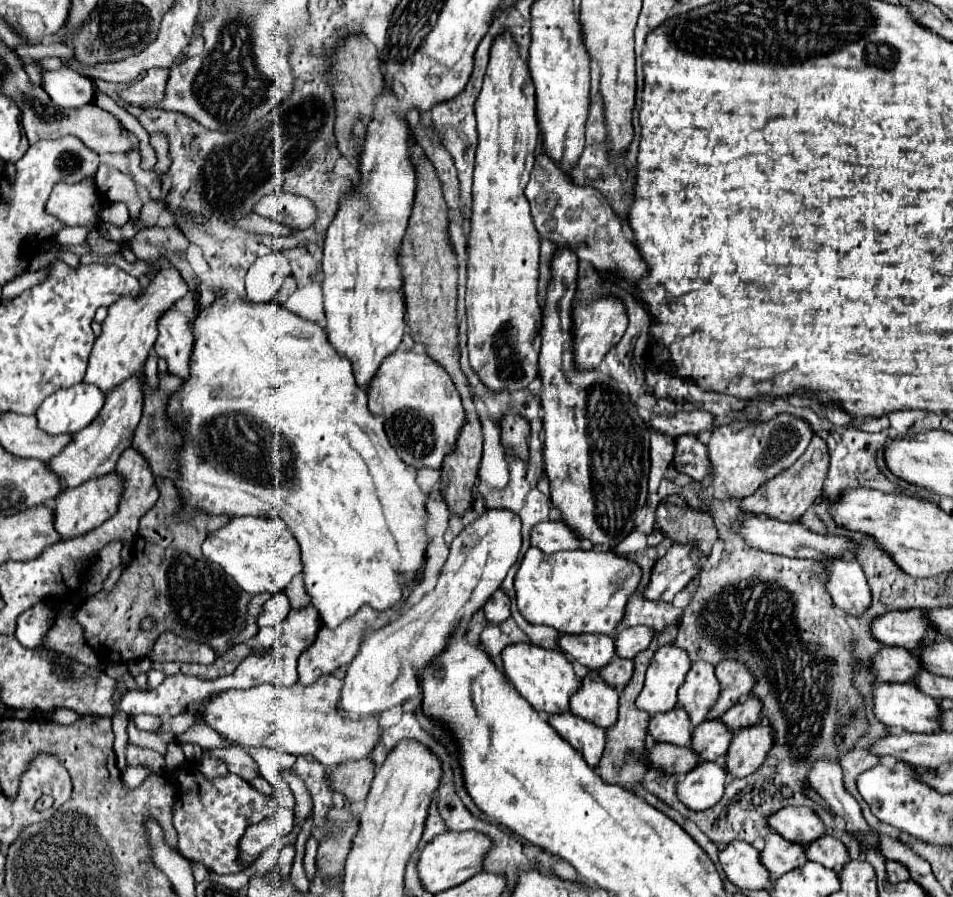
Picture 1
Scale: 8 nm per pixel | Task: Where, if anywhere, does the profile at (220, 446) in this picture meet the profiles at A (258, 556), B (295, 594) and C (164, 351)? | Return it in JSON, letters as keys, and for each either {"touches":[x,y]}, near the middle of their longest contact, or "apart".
{"A":{"touches":[286,527]},"B":{"touches":[304,588]},"C":{"touches":[190,349]}}

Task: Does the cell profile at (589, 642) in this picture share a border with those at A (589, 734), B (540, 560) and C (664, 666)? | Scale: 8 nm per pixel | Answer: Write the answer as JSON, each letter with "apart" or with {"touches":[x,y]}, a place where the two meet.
{"A":"apart","B":{"touches":[584,633]},"C":"apart"}

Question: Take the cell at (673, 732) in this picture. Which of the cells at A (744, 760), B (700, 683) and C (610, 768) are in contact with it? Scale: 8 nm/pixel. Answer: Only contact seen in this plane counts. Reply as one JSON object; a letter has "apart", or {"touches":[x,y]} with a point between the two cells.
{"A":"apart","B":{"touches":[686,715]},"C":{"touches":[646,726]}}

